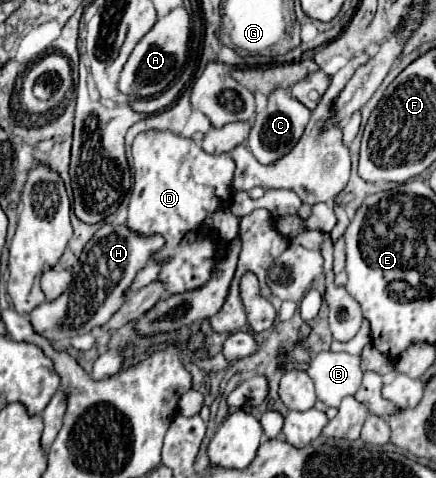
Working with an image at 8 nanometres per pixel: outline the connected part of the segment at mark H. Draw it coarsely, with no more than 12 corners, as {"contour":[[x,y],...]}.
{"contour":[[103,223],[69,289],[29,313],[49,341],[105,325],[163,235]]}

